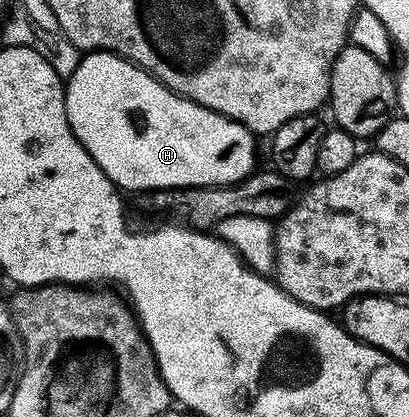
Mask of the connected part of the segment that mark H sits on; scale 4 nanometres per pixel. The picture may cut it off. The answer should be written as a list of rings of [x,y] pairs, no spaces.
[[[93,51],[82,56],[83,60],[75,67],[75,72],[68,78],[65,83],[67,93],[67,120],[73,129],[73,133],[81,141],[81,145],[86,149],[96,165],[101,168],[106,175],[115,182],[115,186],[127,191],[165,191],[177,187],[225,187],[232,183],[240,181],[256,170],[255,163],[255,143],[256,136],[252,135],[246,127],[243,127],[237,121],[226,119],[224,115],[218,115],[216,111],[205,109],[193,101],[183,98],[181,95],[170,91],[167,86],[158,79],[154,79],[148,71],[141,70],[135,63],[128,59],[123,59],[119,55],[112,55],[110,51]]]

